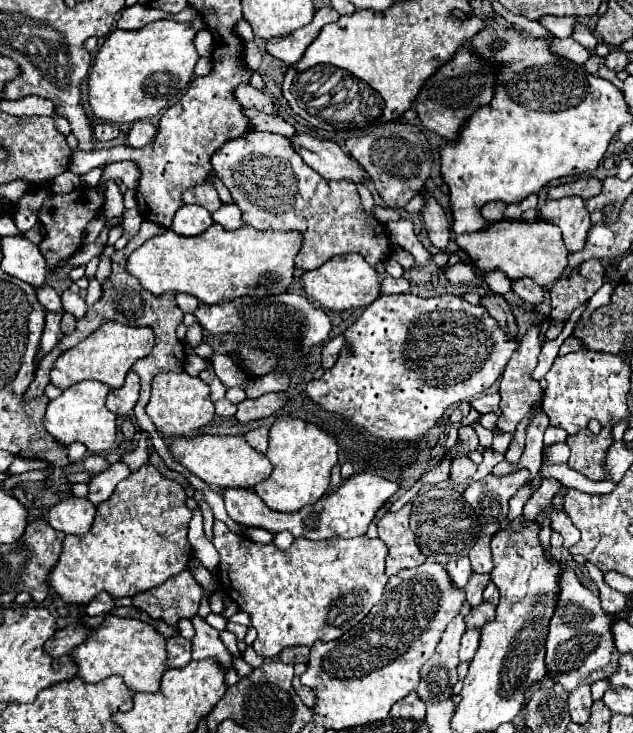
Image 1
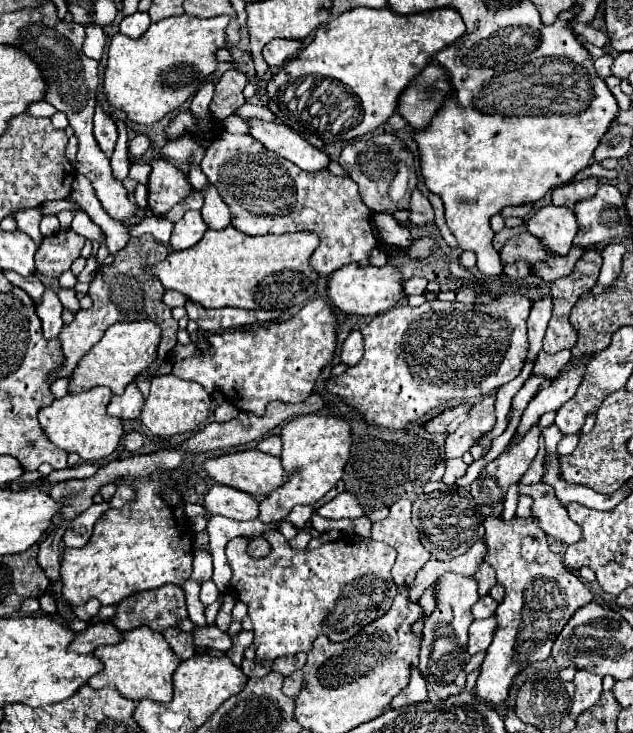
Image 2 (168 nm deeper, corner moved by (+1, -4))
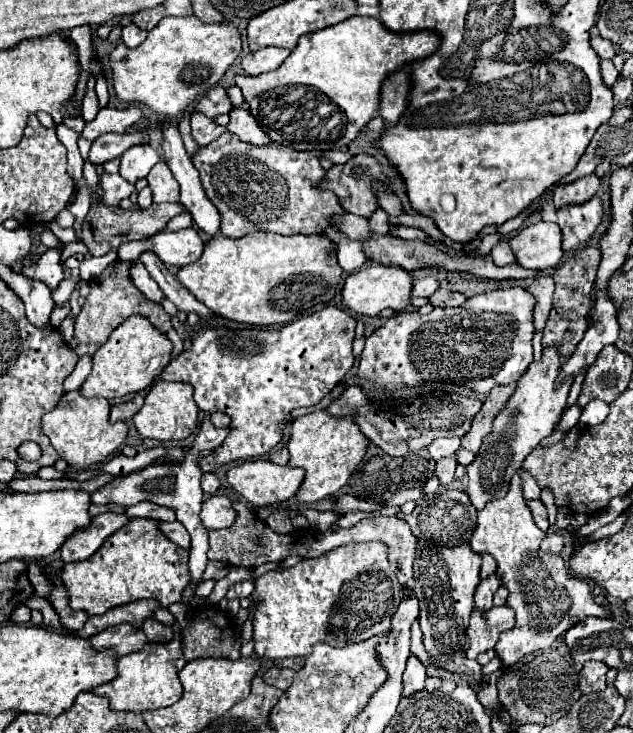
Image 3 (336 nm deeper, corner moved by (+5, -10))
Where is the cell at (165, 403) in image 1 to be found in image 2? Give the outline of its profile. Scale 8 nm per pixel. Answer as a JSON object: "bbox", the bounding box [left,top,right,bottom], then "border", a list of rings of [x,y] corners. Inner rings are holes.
{"bbox":[140,373,212,437],"border":[[[172,373],[156,375],[152,377],[150,395],[144,401],[140,421],[158,437],[172,437],[178,433],[196,431],[208,419],[210,403],[212,403],[210,393],[206,393],[206,389],[202,389],[202,385],[198,385],[196,381],[186,381],[186,379],[174,377]]]}

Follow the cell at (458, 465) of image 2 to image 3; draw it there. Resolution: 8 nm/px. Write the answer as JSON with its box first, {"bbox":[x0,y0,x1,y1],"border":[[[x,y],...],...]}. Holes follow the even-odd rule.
{"bbox":[436,457,456,485],"border":[[[442,457],[436,461],[436,475],[442,485],[450,485],[454,481],[454,471],[456,471],[456,459],[454,457]]]}

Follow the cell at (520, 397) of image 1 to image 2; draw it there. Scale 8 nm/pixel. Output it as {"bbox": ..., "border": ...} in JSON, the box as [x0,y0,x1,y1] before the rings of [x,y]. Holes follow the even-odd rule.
{"bbox":[526,295,552,363],"border":[[[550,295],[544,297],[542,301],[536,301],[530,309],[530,317],[528,317],[528,355],[526,355],[526,363],[536,361],[536,355],[542,349],[542,339],[546,333],[546,325],[550,319],[550,311],[552,311],[552,301]]]}

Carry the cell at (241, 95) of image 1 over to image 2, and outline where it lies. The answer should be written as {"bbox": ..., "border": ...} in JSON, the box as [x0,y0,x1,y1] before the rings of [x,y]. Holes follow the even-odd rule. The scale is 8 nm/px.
{"bbox":[210,67,248,121],"border":[[[232,67],[232,69],[224,71],[220,81],[216,83],[214,99],[210,103],[210,113],[214,117],[218,117],[220,121],[226,119],[228,115],[236,113],[236,109],[246,103],[244,93],[242,93],[246,85],[248,85],[248,77],[240,69]]]}

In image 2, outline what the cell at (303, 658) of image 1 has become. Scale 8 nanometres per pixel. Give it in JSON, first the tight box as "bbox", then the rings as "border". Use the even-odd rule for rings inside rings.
{"bbox":[272,653,306,677],"border":[[[306,653],[286,655],[286,657],[276,659],[276,661],[272,663],[272,669],[274,669],[274,671],[278,671],[278,673],[282,673],[284,677],[288,677],[288,675],[292,675],[294,671],[302,669],[302,667],[304,667],[304,663],[306,663]]]}

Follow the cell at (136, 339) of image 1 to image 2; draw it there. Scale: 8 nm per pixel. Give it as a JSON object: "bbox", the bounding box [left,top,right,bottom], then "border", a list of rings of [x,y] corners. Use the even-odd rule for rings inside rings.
{"bbox":[68,321,160,395],"border":[[[134,321],[134,323],[116,323],[106,329],[104,337],[82,357],[82,361],[76,365],[68,391],[70,393],[82,393],[96,385],[104,385],[112,389],[112,393],[120,395],[124,393],[126,385],[136,379],[140,371],[144,371],[154,359],[156,349],[160,343],[160,327],[152,321]]]}

